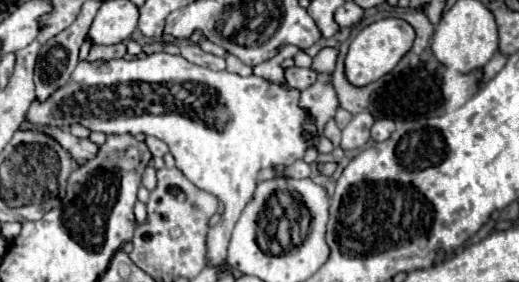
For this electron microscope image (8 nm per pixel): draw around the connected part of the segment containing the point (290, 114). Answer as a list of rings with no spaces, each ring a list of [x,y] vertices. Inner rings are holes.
[[[162,51],[146,57],[134,57],[130,61],[128,59],[114,59],[106,63],[80,61],[72,73],[72,79],[62,89],[58,89],[46,103],[38,101],[32,103],[26,119],[30,119],[32,123],[54,123],[56,127],[66,129],[74,123],[80,123],[90,131],[102,131],[106,135],[144,133],[162,139],[170,147],[170,153],[176,159],[176,167],[196,187],[210,191],[224,205],[220,223],[208,231],[208,263],[220,265],[226,259],[232,229],[242,209],[252,199],[258,171],[262,167],[290,165],[296,159],[302,159],[308,147],[316,147],[318,143],[318,139],[312,141],[302,139],[304,129],[314,133],[314,123],[306,115],[306,111],[298,107],[298,95],[300,95],[298,89],[282,87],[256,75],[240,77],[228,71],[212,71],[208,67],[192,65],[180,55],[168,55]]]

